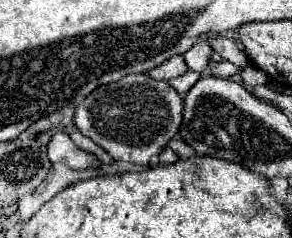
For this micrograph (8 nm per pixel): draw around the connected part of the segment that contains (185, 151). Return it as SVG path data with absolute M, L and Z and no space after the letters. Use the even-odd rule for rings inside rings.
M174 137L172 143L168 143L168 145L170 145L170 149L172 149L180 159L186 159L186 157L192 157L192 155L194 155L194 149L192 149L190 145L184 145L182 139L178 139L178 137Z

